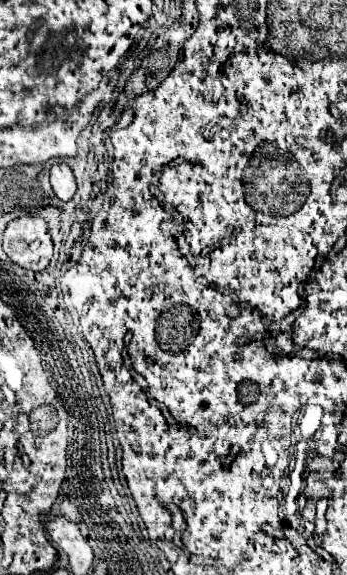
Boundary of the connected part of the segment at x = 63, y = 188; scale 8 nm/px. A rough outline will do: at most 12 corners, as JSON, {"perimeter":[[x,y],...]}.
{"perimeter":[[53,163],[49,181],[61,201],[73,199],[75,179],[67,163]]}

